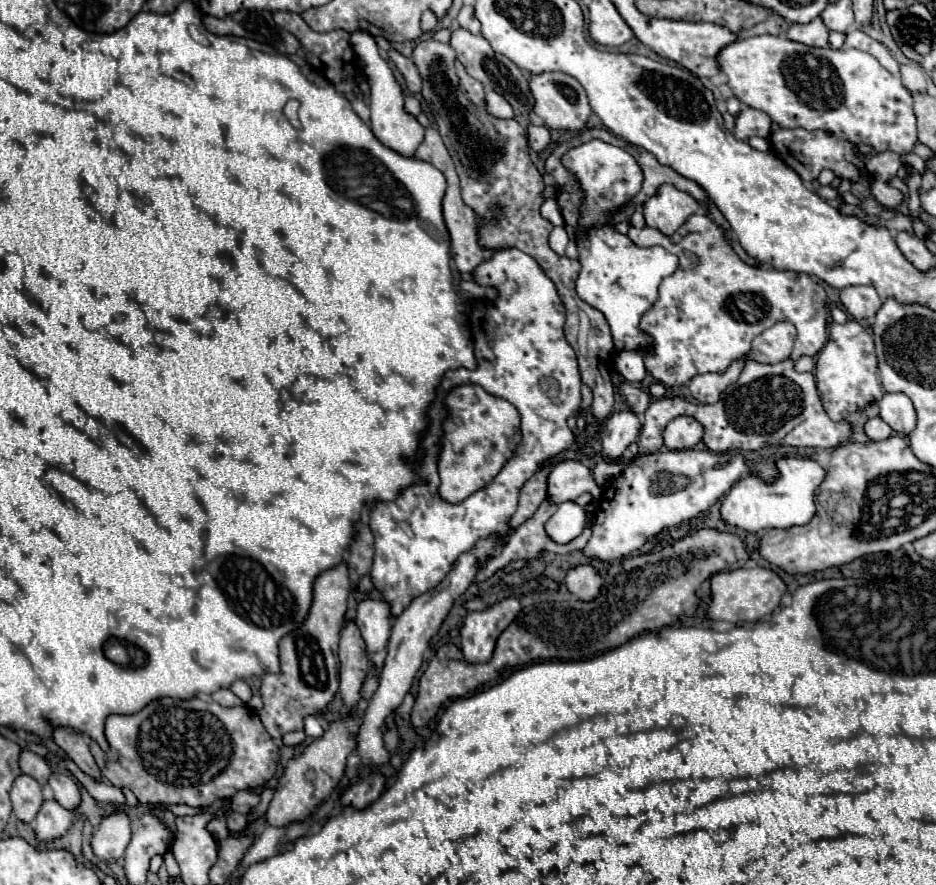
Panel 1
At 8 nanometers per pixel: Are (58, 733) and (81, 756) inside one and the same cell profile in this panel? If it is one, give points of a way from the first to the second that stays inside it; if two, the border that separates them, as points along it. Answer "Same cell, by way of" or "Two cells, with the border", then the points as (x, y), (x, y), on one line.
Same cell, by way of (69, 744)

